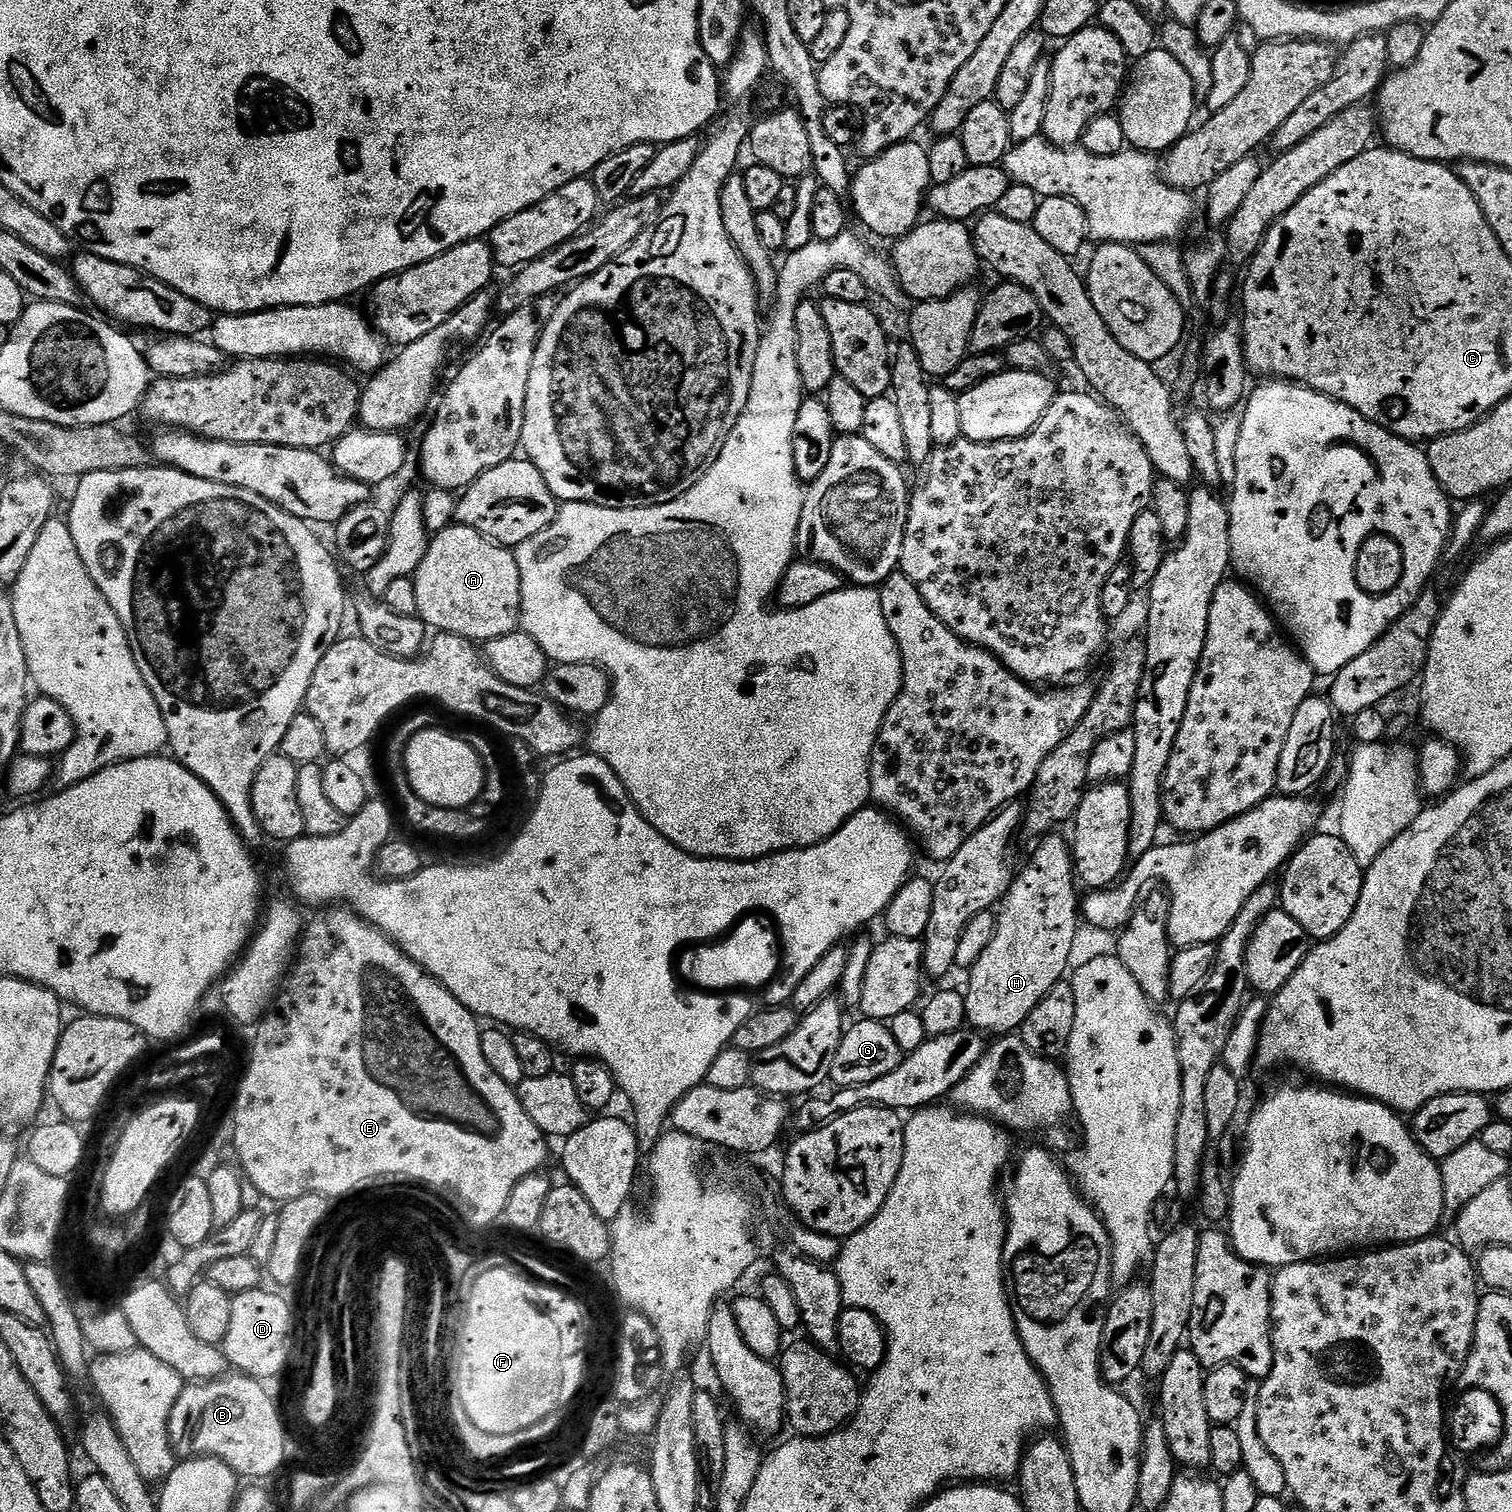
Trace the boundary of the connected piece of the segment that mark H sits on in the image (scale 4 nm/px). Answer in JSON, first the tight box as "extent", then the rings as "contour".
{"extent":[967,834,1078,1038],"contour":[[[1056,834],[1043,837],[1037,844],[1040,845],[1025,864],[1023,861],[998,905],[996,933],[990,938],[990,946],[982,950],[982,958],[967,973],[967,1023],[980,1034],[993,1032],[993,1037],[999,1038],[1015,1033],[1026,1022],[1030,1010],[1069,971],[1068,959],[1076,944],[1076,920],[1078,924],[1074,861],[1069,845]]]}

